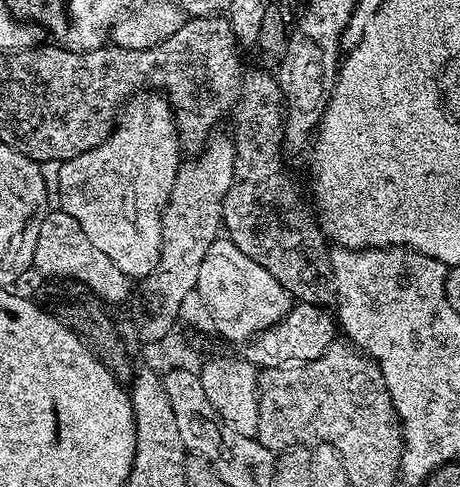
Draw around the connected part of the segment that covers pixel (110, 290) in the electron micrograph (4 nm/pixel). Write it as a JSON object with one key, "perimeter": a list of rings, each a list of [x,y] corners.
{"perimeter":[[[60,209],[46,210],[45,220],[36,224],[37,236],[33,246],[32,270],[38,271],[41,275],[46,275],[49,279],[74,279],[77,283],[82,283],[84,290],[88,294],[96,295],[105,305],[111,303],[121,303],[129,295],[130,276],[124,275],[97,246],[89,240],[87,233],[71,217],[71,213]]]}

